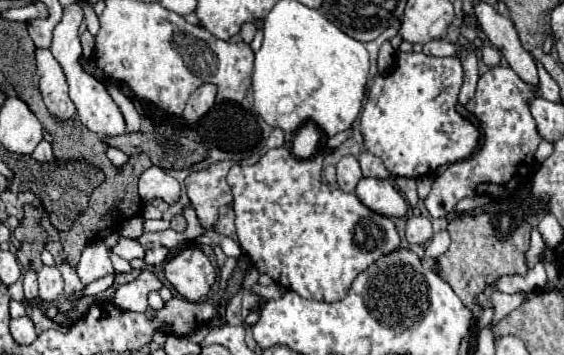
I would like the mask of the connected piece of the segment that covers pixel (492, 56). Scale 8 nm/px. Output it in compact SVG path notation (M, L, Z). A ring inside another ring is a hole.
M479 38L475 40L475 44L483 50L483 62L485 62L487 66L497 66L497 64L499 64L501 54L499 54L499 50L497 50L497 48L493 48L493 46L485 46Z

